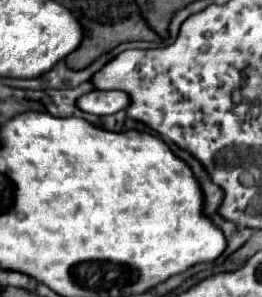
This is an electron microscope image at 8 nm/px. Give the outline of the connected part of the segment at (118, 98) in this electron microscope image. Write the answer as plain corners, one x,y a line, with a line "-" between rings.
91,90
89,94
77,100
79,110
97,116
115,114
119,110
125,110
127,106
129,106
129,98
125,92
119,90

